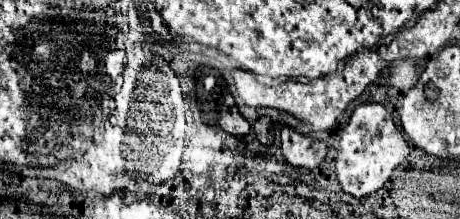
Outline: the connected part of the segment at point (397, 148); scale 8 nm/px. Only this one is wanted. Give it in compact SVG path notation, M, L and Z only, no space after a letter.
M362 103L350 115L348 125L342 129L340 153L336 159L336 177L342 189L354 197L364 197L378 191L392 175L392 171L406 161L410 147L404 135L396 129L386 107L380 103Z

